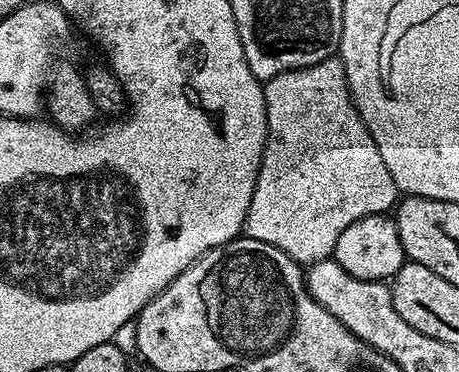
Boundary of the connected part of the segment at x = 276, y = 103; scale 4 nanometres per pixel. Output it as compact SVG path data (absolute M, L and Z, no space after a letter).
M331 57L311 67L280 73L276 77L265 80L264 90L266 93L266 148L262 154L262 164L258 170L256 189L252 193L252 201L248 205L244 235L247 239L276 245L276 249L288 253L288 257L292 257L300 265L311 265L333 256L336 243L348 225L352 225L354 221L359 221L362 217L369 215L387 214L399 202L400 192L398 186L392 181L392 173L388 173L388 165L384 165L384 161L380 157L380 149L376 149L376 141L372 141L358 108L354 106L354 98L350 96L350 86L346 84L346 70L341 58Z

